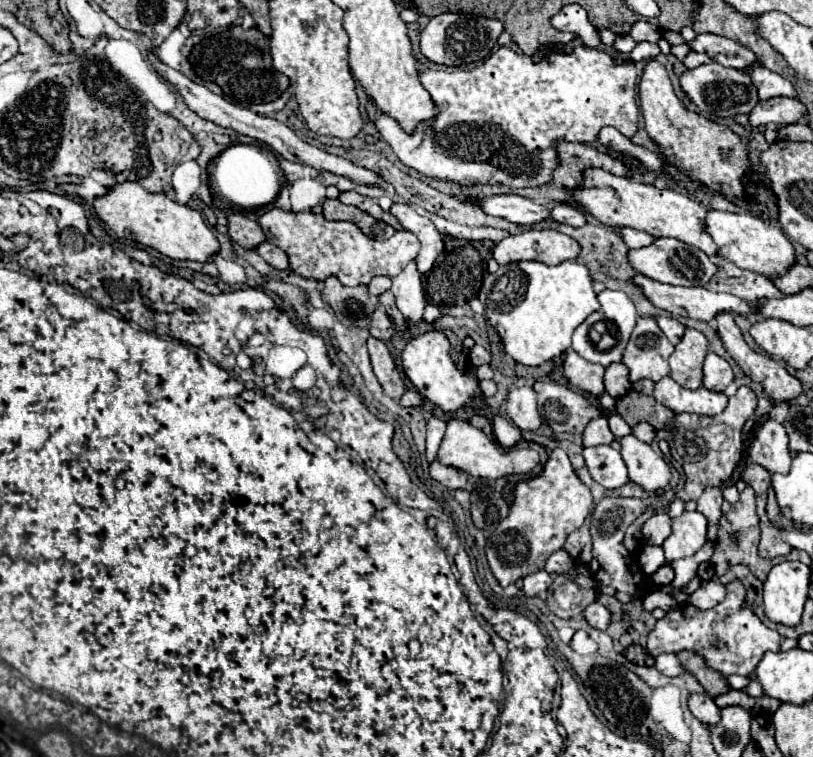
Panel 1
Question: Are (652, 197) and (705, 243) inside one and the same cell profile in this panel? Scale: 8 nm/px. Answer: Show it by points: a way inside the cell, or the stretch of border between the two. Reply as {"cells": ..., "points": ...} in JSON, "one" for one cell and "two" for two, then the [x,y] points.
{"cells":"one","points":[[681,225]]}

